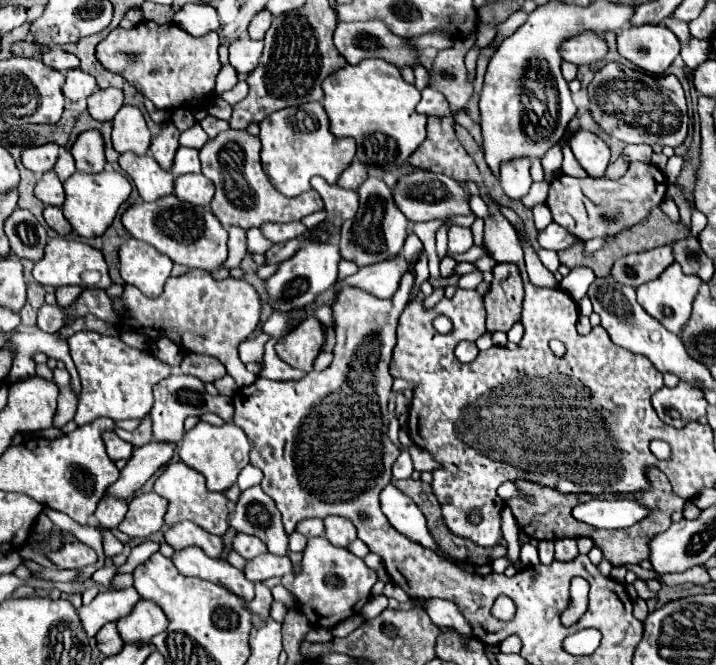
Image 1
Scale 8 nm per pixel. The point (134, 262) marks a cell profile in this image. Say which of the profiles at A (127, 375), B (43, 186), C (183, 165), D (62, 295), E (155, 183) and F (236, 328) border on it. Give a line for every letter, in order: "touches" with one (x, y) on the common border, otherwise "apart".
A: apart
B: apart
C: apart
D: apart
E: apart
F: touches (147, 295)

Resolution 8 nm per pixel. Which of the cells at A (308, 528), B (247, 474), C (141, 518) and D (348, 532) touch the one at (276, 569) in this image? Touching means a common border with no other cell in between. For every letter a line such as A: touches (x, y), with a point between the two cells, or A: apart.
A: apart
B: apart
C: apart
D: apart

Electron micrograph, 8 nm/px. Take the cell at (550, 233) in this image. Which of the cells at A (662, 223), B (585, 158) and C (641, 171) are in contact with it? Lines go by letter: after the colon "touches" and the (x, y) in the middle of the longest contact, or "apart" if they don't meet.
A: touches (569, 247)
B: apart
C: touches (567, 230)

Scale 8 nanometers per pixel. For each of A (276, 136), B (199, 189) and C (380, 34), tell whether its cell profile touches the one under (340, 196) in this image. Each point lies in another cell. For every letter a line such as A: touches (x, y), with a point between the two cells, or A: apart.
A: touches (320, 177)
B: apart
C: apart

